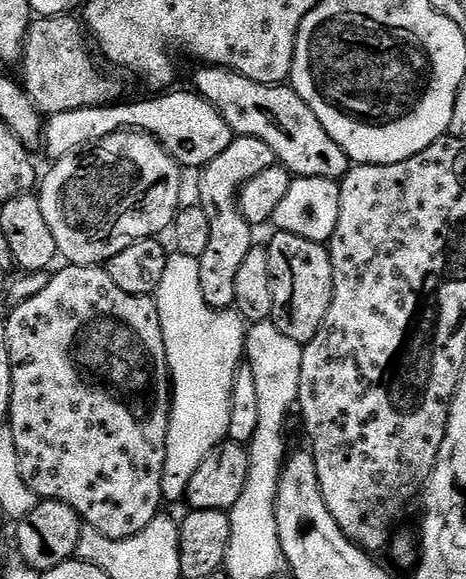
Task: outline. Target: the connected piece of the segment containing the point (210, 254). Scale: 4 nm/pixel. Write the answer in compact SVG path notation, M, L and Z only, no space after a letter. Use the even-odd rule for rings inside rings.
M236 136L204 168L199 169L200 181L196 184L196 192L200 195L198 206L206 210L206 219L210 221L210 243L206 251L200 255L200 269L198 270L198 282L202 286L202 298L212 308L228 310L236 303L234 298L234 281L241 268L246 254L254 247L252 240L253 225L246 222L246 218L240 212L240 191L250 178L262 174L271 164L277 163L274 150L262 142L262 138L253 136Z

